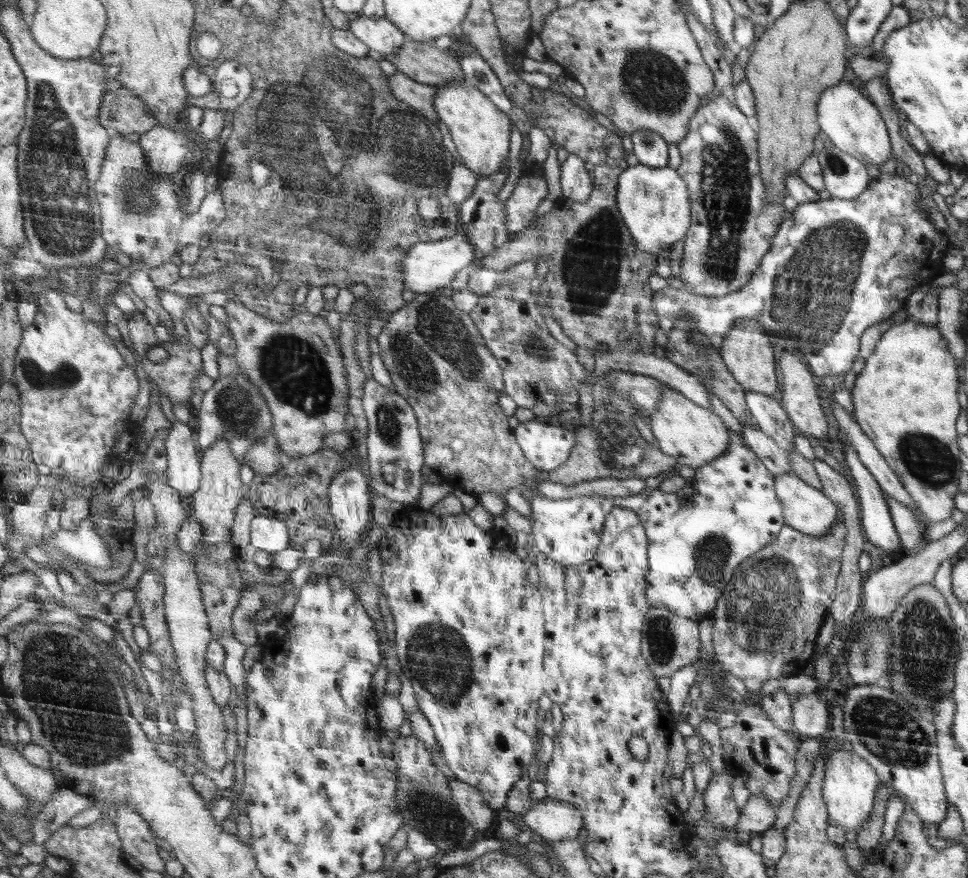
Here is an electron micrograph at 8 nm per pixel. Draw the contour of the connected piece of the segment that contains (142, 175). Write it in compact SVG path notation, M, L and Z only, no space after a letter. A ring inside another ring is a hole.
M112 133L112 136L108 158L97 182L103 235L112 247L153 269L172 261L172 256L182 256L188 245L212 235L226 221L227 206L223 203L210 202L197 213L186 216L186 201L183 194L180 198L176 196L172 182L174 175L157 174L152 170L139 142L130 142L121 133Z

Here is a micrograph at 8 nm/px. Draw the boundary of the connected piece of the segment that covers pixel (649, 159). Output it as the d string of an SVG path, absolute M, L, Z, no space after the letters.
M638 130L631 137L634 143L634 155L637 156L640 164L652 168L668 165L668 144L658 134Z

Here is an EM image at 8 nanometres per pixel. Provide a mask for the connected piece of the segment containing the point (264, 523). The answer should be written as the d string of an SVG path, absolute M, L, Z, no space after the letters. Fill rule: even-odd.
M256 514L250 523L250 545L272 556L289 547L288 528L277 518Z

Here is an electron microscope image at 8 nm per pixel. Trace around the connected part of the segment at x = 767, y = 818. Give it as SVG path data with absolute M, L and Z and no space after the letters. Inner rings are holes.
M764 794L751 795L740 812L734 834L738 844L748 844L754 834L761 835L773 826L776 809L768 802Z

